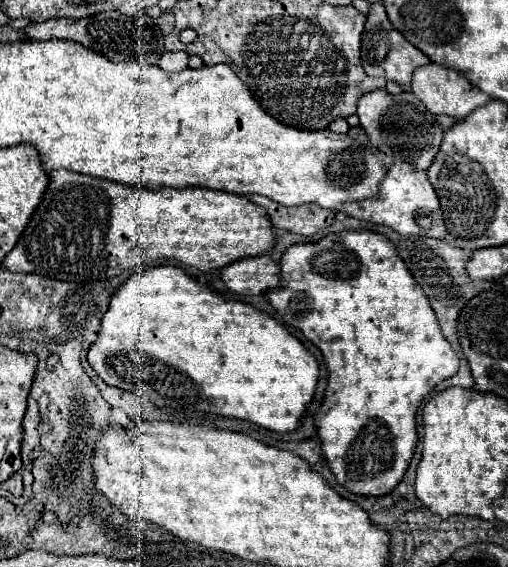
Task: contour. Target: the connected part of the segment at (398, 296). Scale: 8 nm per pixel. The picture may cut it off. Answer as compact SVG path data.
M357 229L331 233L315 243L291 245L281 257L281 285L269 291L269 301L285 323L303 331L323 351L329 383L315 427L337 481L355 495L391 493L403 479L417 445L415 413L421 399L459 369L459 359L445 341L423 289L385 235Z

